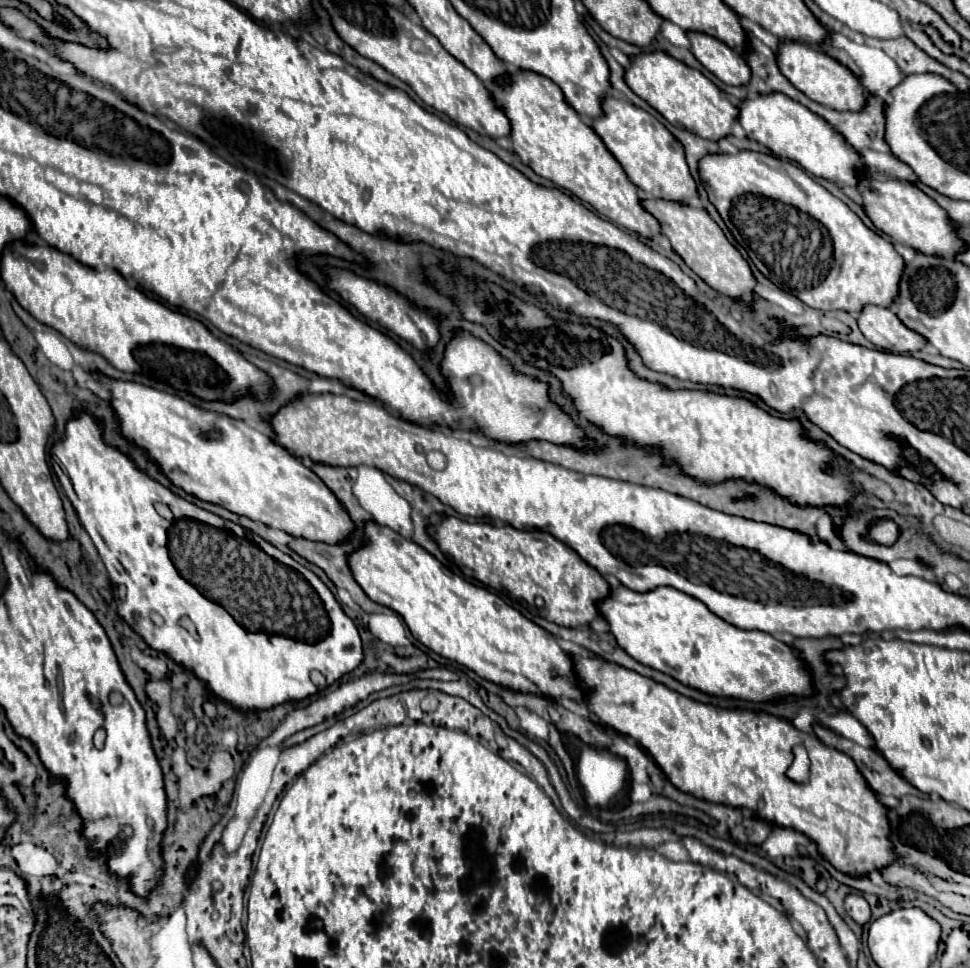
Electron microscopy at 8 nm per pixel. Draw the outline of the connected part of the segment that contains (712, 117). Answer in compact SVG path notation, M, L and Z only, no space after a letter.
M663 51L633 55L629 67L625 69L625 83L635 95L647 101L655 111L659 111L671 125L679 129L687 129L711 141L719 141L731 133L737 107L723 99L719 89L705 75Z

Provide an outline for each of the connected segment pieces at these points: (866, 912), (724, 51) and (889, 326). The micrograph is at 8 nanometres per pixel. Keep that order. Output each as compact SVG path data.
M851 893L851 895L845 897L845 911L847 911L849 917L851 917L855 923L859 923L859 925L863 925L863 923L867 923L867 921L871 919L869 903L867 903L865 897L859 895L859 893Z
M689 31L687 33L691 41L691 53L695 59L711 71L717 79L721 79L727 85L745 85L749 83L749 67L743 59L743 55L735 49L729 49L723 41L699 33L699 31Z
M865 305L857 315L857 323L861 333L883 351L909 353L925 345L925 339L917 337L917 333L911 329L905 329L905 325L889 307Z

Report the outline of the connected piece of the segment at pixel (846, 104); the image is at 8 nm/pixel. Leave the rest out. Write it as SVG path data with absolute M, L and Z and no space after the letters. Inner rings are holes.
M781 41L775 55L777 55L779 71L787 77L787 81L793 87L797 87L809 99L837 111L859 111L863 107L865 89L861 89L853 73L845 65L837 63L833 57L819 51L817 47L813 49L811 45L797 43L797 41Z

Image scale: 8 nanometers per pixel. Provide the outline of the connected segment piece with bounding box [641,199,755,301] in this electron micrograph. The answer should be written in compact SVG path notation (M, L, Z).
M641 199L641 205L647 213L651 213L659 225L661 233L671 241L671 247L679 253L681 259L715 291L725 293L733 299L753 299L753 285L755 279L749 271L747 261L741 257L741 253L727 241L723 231L717 227L717 223L707 215L707 211L689 207L685 203L669 201L669 199Z

